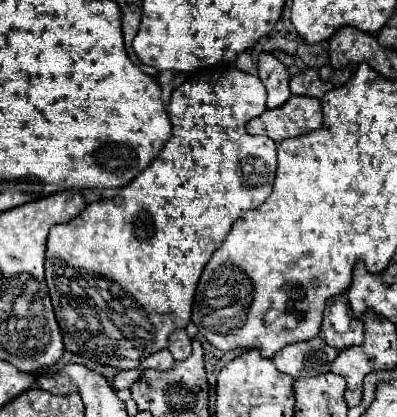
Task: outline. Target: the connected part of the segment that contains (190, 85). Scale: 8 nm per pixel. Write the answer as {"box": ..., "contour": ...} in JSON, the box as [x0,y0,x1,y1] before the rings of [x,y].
{"box":[46,66,276,370],"contour":[[[216,66],[216,68],[204,70],[204,72],[196,72],[194,76],[190,76],[184,84],[180,84],[172,92],[170,112],[168,112],[170,122],[172,122],[172,140],[166,142],[166,146],[152,160],[152,164],[144,172],[140,172],[128,186],[124,186],[118,196],[92,202],[70,222],[56,224],[50,228],[48,250],[46,250],[46,284],[50,290],[50,298],[52,298],[52,306],[56,312],[58,326],[60,326],[62,336],[64,336],[64,348],[66,350],[84,354],[98,364],[110,364],[110,366],[116,366],[120,370],[128,370],[128,368],[138,368],[140,362],[144,358],[148,358],[150,354],[164,350],[168,346],[168,336],[176,328],[186,328],[186,324],[190,322],[196,284],[198,284],[200,274],[202,274],[204,266],[208,264],[210,256],[226,240],[232,224],[246,210],[260,206],[272,192],[272,184],[274,184],[274,176],[276,176],[276,142],[268,136],[250,136],[244,128],[250,118],[260,116],[264,110],[266,110],[266,88],[258,76],[242,72],[234,66]]]}

